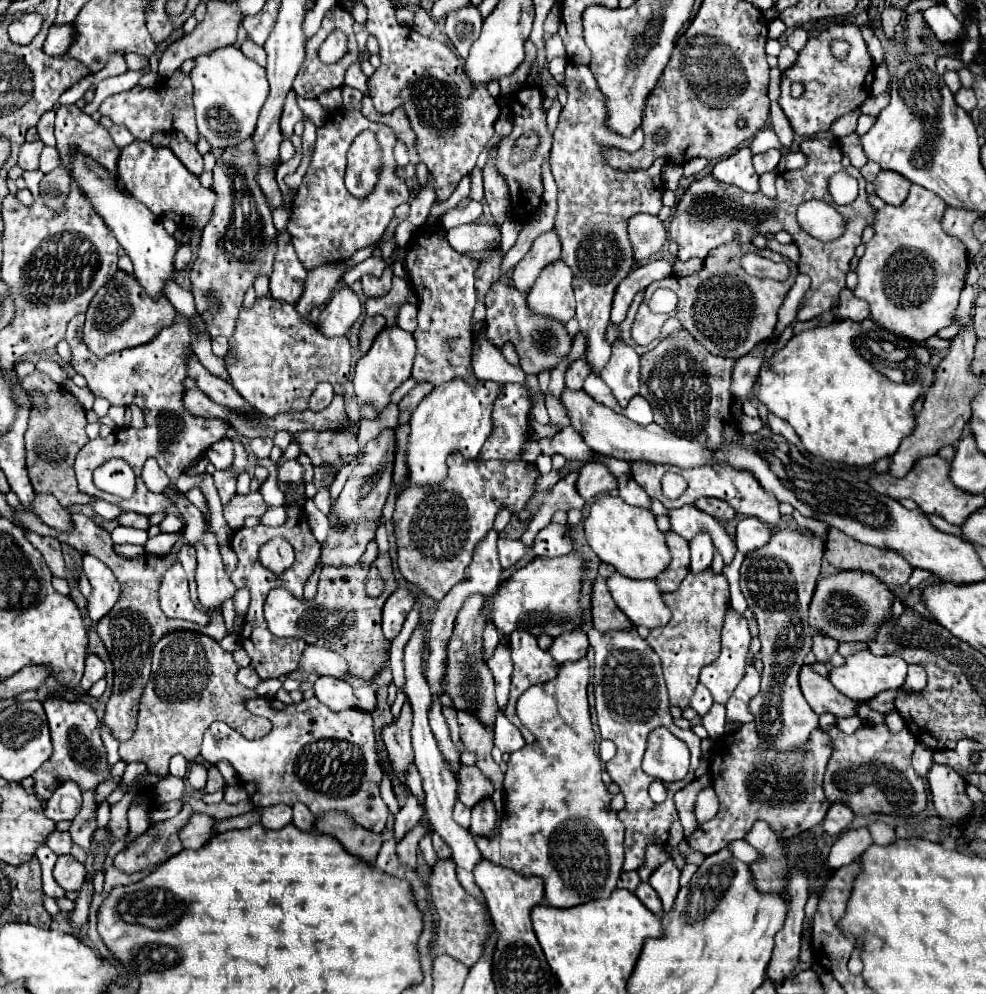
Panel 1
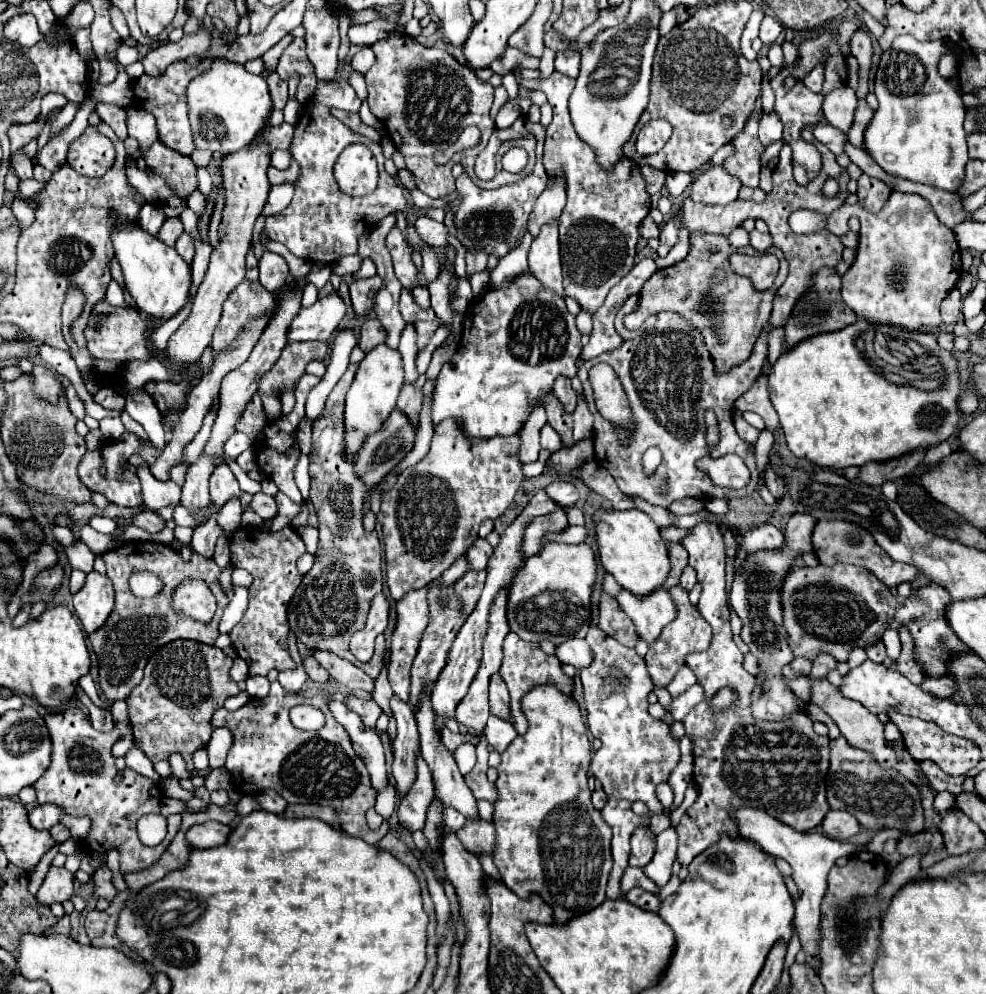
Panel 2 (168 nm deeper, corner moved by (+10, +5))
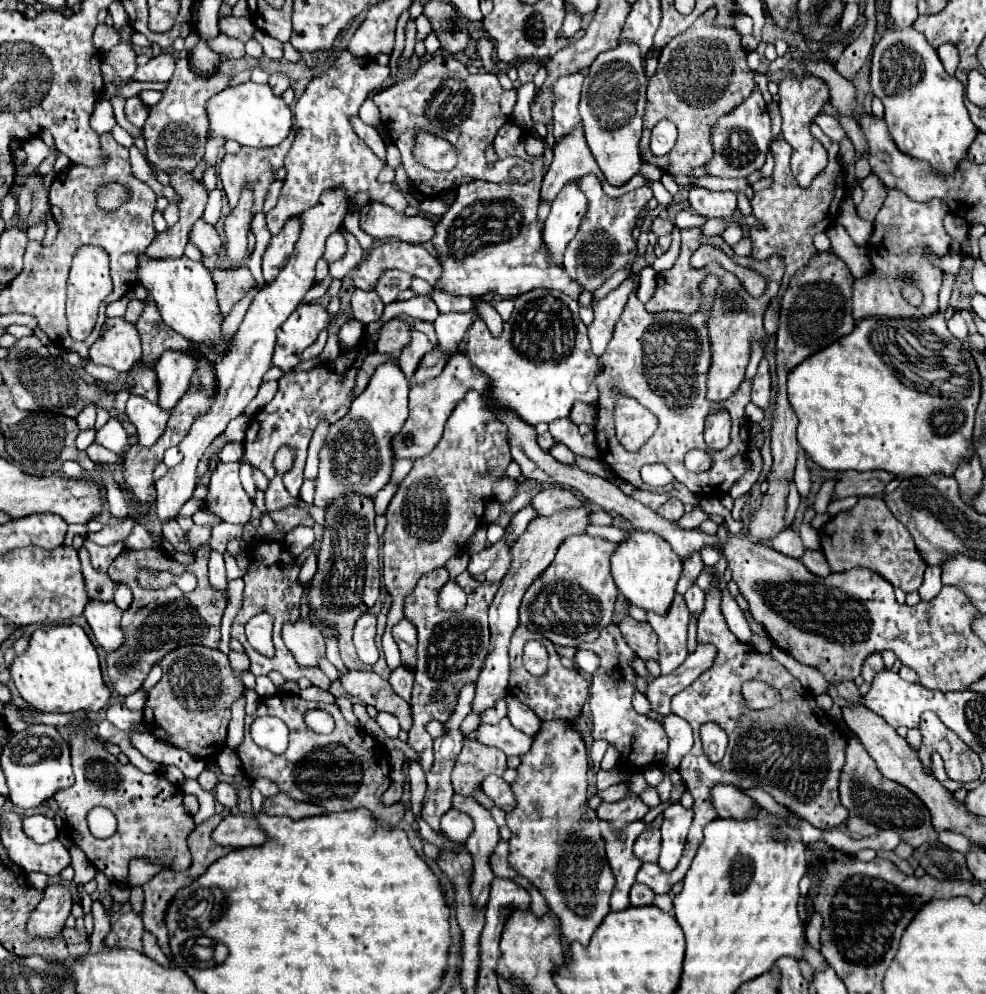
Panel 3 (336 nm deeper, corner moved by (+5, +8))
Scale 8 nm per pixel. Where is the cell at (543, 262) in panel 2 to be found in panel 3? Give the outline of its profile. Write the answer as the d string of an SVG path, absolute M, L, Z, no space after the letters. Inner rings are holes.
M578 181L564 185L562 193L552 201L552 211L544 223L544 243L554 263L562 263L568 241L576 235L584 215L588 211L586 195L580 191Z

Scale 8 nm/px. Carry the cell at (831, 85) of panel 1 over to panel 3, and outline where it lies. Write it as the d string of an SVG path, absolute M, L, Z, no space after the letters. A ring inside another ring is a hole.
M788 77L780 83L780 113L782 113L782 133L784 139L792 145L792 173L798 181L798 185L808 187L812 179L826 167L828 155L826 149L818 139L812 137L810 125L814 117L822 111L822 107L828 103L828 85L818 77Z

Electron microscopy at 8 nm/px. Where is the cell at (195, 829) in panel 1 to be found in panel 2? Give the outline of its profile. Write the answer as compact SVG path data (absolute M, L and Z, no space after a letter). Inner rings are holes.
M203 822L203 824L195 824L187 830L187 840L193 848L213 848L219 846L227 840L231 826L225 826L221 822Z

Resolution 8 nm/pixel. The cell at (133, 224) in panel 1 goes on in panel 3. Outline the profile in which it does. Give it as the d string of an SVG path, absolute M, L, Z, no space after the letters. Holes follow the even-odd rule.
M188 257L178 261L142 261L138 263L138 281L146 285L150 297L156 301L160 315L168 327L186 337L196 345L206 345L210 351L216 351L218 357L224 357L232 345L232 335L222 333L224 315L218 307L216 285L210 277L210 271L200 263Z

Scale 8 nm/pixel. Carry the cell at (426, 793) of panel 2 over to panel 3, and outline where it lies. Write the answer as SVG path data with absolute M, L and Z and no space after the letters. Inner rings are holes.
M436 569L432 573L424 573L414 591L404 599L404 617L410 619L418 631L418 661L416 661L416 679L412 689L412 717L414 727L408 733L408 745L414 747L422 761L424 773L430 771L430 765L434 761L434 749L432 749L432 737L426 731L426 725L434 719L448 721L454 713L454 707L458 703L458 693L464 685L474 683L480 675L480 669L484 667L484 659L490 653L490 629L488 629L488 607L500 587L500 581L478 581L468 571L456 577L456 583L466 591L468 601L466 607L460 611L444 611L438 605L438 591L448 583L450 575L448 571ZM434 689L446 689L446 701L438 703L432 701L430 691Z

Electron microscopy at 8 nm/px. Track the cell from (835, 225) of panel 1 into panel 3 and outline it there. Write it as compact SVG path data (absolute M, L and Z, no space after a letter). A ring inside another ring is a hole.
M888 191L888 201L884 201L880 213L874 219L874 233L870 237L870 259L874 265L874 271L864 277L858 279L854 283L854 309L852 309L852 317L856 321L862 321L866 317L926 317L926 315L934 315L938 311L938 291L942 285L942 271L934 265L930 265L930 261L924 257L924 245L928 245L936 255L946 255L948 247L950 247L950 235L944 231L944 217L946 217L948 209L944 201L926 201L926 203L918 203L912 201L906 193L902 191ZM904 283L914 283L918 285L918 289L924 293L924 303L922 307L912 307L904 301L900 287Z

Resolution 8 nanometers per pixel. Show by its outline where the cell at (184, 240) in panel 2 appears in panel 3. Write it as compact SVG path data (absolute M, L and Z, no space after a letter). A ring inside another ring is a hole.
M202 218L198 223L194 223L192 231L190 231L190 241L196 243L196 247L202 251L204 257L210 257L214 253L220 253L224 241L220 239L220 235L216 233L216 229L208 223L204 223Z

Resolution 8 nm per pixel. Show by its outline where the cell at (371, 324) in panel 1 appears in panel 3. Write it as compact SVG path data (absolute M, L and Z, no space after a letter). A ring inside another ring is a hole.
M394 317L392 321L382 325L382 333L378 337L376 351L378 353L388 353L392 357L398 357L402 349L410 343L410 323Z

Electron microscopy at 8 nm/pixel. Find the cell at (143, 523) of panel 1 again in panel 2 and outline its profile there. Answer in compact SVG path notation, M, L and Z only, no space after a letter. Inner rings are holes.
M155 512L135 514L135 516L131 518L131 522L133 522L133 526L139 526L139 528L143 528L143 530L147 530L147 532L161 532L163 526L165 526L165 522L163 522Z

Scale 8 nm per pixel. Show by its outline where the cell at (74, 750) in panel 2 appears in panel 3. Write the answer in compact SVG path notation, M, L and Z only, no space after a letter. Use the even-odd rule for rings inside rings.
M84 731L72 737L70 749L76 783L70 789L58 791L54 799L66 813L72 841L86 853L90 863L110 881L126 883L128 863L132 857L150 857L160 861L162 847L180 847L180 871L186 871L192 865L186 839L196 825L182 805L182 789L172 785L164 773L142 773L134 765L120 765L114 755L102 749L100 739L90 737ZM96 805L108 807L118 819L118 829L108 839L96 839L92 833L88 835L86 813Z

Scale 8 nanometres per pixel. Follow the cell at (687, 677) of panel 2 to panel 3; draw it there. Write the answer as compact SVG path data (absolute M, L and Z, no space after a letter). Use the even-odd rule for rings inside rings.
M676 593L674 605L666 617L658 617L648 613L648 621L658 635L658 651L660 651L660 669L662 675L672 673L686 659L686 633L690 623L690 611L686 609L684 597Z

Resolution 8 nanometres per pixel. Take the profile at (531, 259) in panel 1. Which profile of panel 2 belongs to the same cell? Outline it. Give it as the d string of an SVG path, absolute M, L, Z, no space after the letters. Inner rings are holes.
M557 176L555 182L547 184L547 190L537 198L533 212L529 216L529 234L535 238L539 236L539 230L557 220L561 216L561 210L565 206L565 184L561 184L561 176Z

